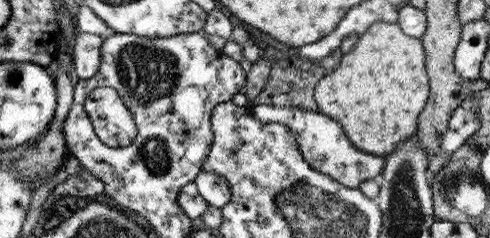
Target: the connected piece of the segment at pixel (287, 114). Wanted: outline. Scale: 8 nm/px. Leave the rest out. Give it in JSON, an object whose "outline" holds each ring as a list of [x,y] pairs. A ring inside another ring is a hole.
{"outline":[[[258,102],[251,107],[251,111],[255,118],[263,123],[279,121],[282,125],[285,125],[295,135],[299,151],[307,164],[313,170],[328,175],[345,187],[357,189],[363,181],[375,179],[375,176],[382,173],[385,157],[367,155],[367,153],[355,149],[355,145],[347,139],[341,125],[337,121],[333,121],[331,117],[319,113],[319,111],[287,107],[287,105],[274,106]]]}

